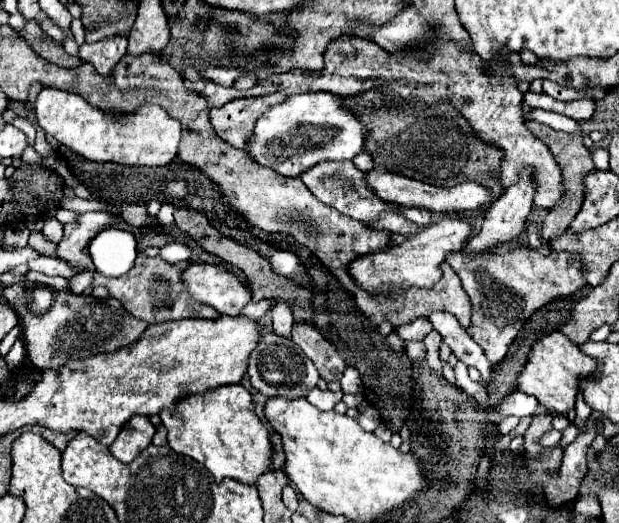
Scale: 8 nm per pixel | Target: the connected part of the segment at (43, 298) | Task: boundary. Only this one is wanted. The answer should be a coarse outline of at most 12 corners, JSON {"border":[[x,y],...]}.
{"border":[[35,285],[31,311],[45,313],[53,305],[53,291]]}

